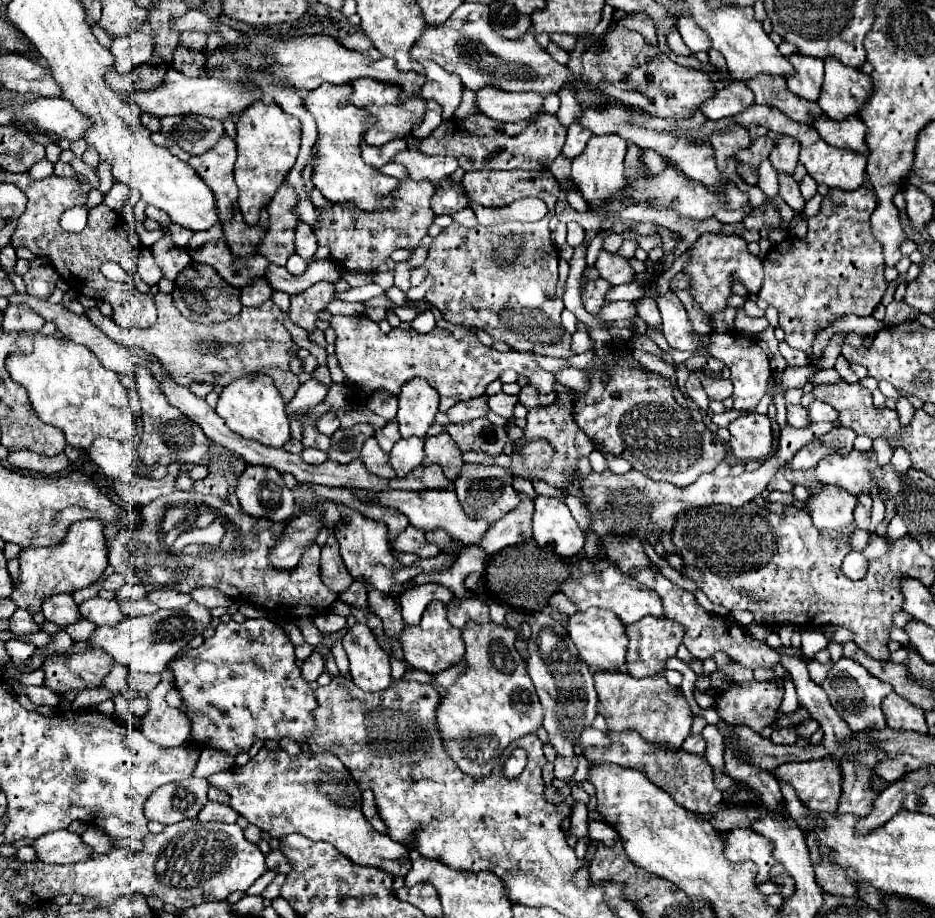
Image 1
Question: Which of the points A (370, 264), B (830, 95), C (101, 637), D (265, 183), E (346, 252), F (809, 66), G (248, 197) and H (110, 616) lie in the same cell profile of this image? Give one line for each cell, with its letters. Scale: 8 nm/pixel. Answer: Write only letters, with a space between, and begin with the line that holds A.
A E
B
C
D G
F
H

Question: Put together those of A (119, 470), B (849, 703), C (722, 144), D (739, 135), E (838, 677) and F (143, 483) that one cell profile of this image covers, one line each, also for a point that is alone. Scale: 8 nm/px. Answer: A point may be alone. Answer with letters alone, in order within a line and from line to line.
A
B E
C D
F

